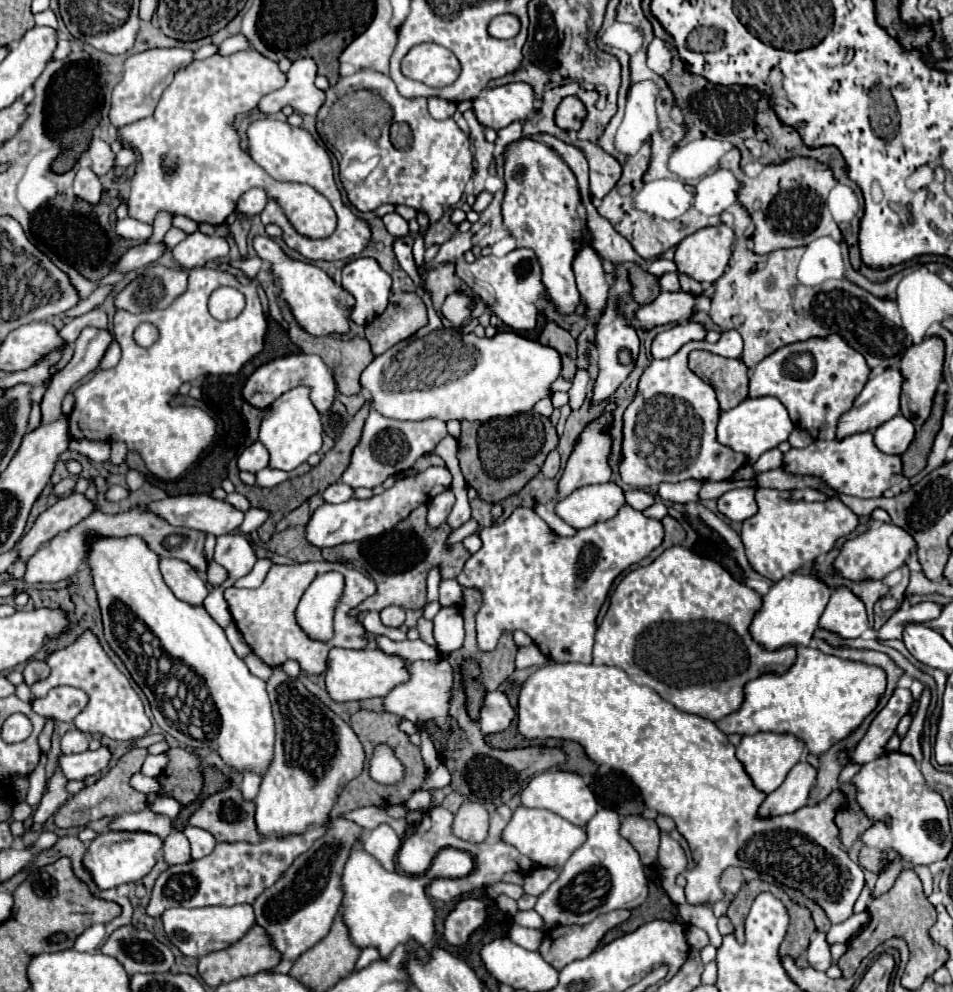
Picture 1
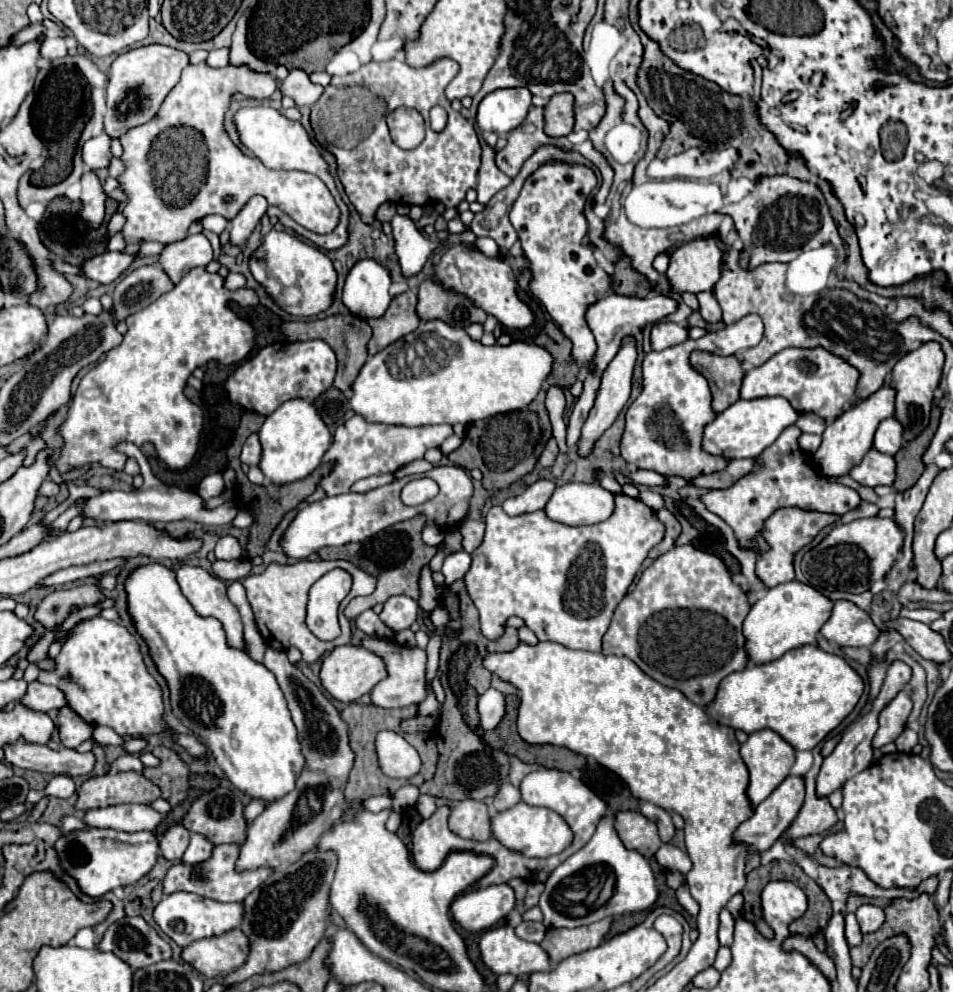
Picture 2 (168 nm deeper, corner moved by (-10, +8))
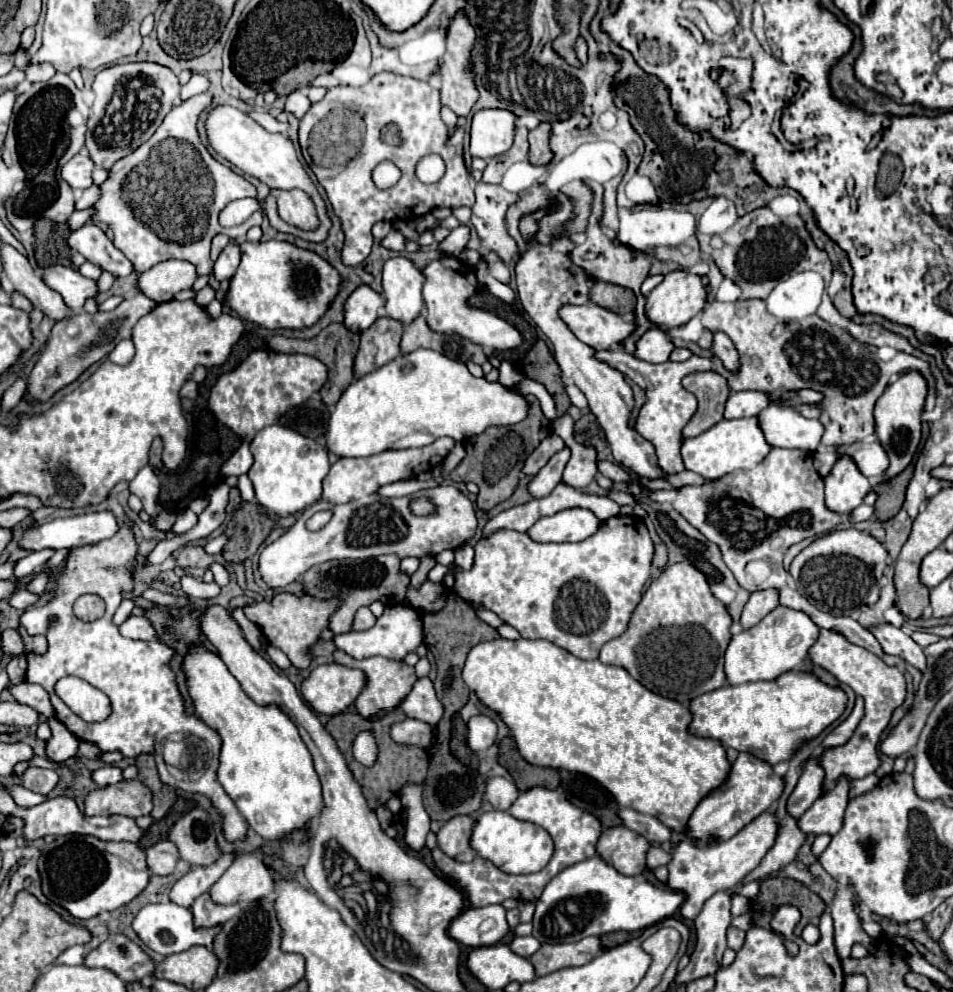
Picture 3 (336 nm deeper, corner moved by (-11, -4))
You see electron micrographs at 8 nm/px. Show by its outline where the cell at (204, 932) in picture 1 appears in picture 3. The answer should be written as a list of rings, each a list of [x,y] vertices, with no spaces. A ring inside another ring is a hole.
[[[159,902],[159,904],[147,904],[139,910],[139,914],[133,918],[131,928],[137,932],[137,936],[143,940],[143,944],[147,948],[151,948],[157,954],[177,954],[181,950],[189,950],[189,946],[211,946],[213,936],[217,934],[217,930],[221,930],[221,926],[213,928],[213,930],[195,930],[193,928],[193,916],[191,910],[177,906],[173,902]]]

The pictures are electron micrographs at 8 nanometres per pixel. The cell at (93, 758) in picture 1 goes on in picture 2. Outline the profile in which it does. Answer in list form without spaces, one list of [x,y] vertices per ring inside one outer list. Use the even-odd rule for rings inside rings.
[[[22,738],[12,746],[4,746],[4,754],[6,762],[12,766],[66,776],[88,776],[96,764],[96,756],[92,752],[82,754],[72,748],[52,750],[48,746],[28,744]]]

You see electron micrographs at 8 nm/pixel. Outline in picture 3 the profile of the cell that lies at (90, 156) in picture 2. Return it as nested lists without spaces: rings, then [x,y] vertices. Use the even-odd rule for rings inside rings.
[[[81,150],[79,154],[75,154],[67,164],[63,164],[61,168],[61,178],[73,188],[89,188],[93,184],[91,174],[93,174],[95,166],[93,162],[89,162],[89,154],[85,150]]]

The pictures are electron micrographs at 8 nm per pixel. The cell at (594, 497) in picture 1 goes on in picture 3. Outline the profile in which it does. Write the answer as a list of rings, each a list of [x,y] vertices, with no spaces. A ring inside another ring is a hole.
[[[573,508],[539,518],[527,530],[527,536],[535,542],[581,542],[595,534],[599,526],[601,522],[591,510]]]

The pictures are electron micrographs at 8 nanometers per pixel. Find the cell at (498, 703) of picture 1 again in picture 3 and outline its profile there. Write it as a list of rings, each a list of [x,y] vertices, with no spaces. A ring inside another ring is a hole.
[[[475,716],[467,722],[467,746],[473,752],[483,752],[487,748],[491,748],[495,744],[495,736],[497,736],[497,726],[489,716]],[[471,730],[471,736],[469,736]]]

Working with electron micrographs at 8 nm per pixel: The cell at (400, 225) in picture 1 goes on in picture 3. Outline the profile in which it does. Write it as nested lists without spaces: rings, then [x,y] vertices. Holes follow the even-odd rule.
[[[397,256],[383,266],[383,298],[387,318],[411,324],[423,312],[421,270],[411,260]]]

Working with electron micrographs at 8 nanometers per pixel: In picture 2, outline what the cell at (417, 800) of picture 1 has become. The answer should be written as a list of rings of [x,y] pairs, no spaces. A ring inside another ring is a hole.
[[[420,794],[418,802],[416,802],[416,810],[422,814],[422,818],[430,818],[436,810],[436,804],[434,804],[434,798],[430,794]]]

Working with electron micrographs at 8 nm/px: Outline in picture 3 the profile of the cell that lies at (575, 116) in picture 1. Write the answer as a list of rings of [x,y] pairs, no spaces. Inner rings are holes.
[[[547,122],[539,124],[535,130],[529,132],[529,164],[533,166],[545,166],[551,160],[551,150],[549,150],[549,134],[551,126]]]

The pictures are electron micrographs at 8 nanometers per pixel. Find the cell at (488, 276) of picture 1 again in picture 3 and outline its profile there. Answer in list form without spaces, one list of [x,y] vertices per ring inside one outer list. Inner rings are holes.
[[[441,256],[439,260],[429,262],[423,270],[425,282],[423,282],[423,300],[427,306],[427,326],[429,330],[437,332],[437,334],[459,334],[461,338],[479,344],[483,348],[493,348],[493,350],[509,350],[521,344],[521,334],[505,320],[497,318],[491,312],[479,310],[479,308],[471,308],[467,304],[469,296],[473,296],[475,292],[475,270],[463,262],[459,262],[457,258],[451,256]]]

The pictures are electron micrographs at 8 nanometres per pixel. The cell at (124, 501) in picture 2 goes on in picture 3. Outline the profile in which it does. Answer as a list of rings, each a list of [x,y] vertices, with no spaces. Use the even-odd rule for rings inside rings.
[[[87,512],[87,514],[77,514],[77,516],[67,516],[67,518],[59,518],[59,520],[51,520],[45,522],[41,526],[31,526],[23,538],[19,540],[19,548],[23,550],[43,550],[43,548],[51,548],[51,550],[63,550],[63,548],[73,548],[73,546],[83,546],[83,544],[93,544],[93,542],[101,542],[111,538],[117,532],[117,518],[113,512]]]

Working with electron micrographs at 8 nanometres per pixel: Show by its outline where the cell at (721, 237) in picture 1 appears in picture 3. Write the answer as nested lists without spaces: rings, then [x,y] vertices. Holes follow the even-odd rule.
[[[675,270],[669,272],[663,282],[651,290],[645,304],[645,316],[653,324],[661,324],[667,330],[687,324],[705,306],[707,292],[701,276]]]

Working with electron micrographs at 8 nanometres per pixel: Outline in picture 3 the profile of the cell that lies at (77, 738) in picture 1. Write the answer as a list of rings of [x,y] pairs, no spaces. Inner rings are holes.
[[[57,718],[49,720],[49,728],[51,728],[51,738],[47,740],[47,746],[45,746],[47,756],[55,762],[65,762],[67,758],[73,758],[77,754],[79,740],[73,738],[73,734],[69,734],[69,730],[61,726]]]

